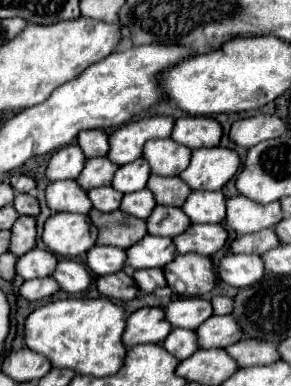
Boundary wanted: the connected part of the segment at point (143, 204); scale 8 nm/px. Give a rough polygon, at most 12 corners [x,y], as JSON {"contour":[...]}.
{"contour":[[148,188],[124,194],[120,210],[148,218],[156,202]]}

